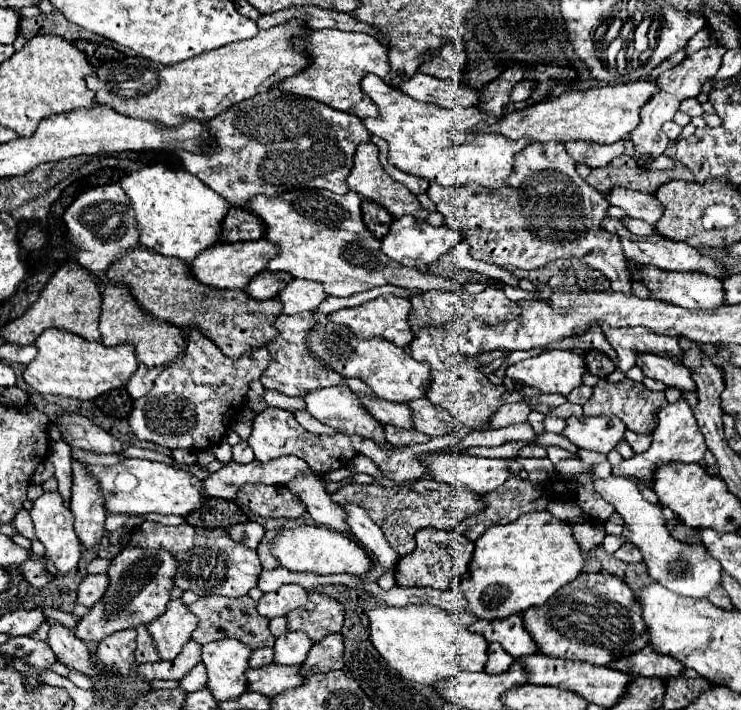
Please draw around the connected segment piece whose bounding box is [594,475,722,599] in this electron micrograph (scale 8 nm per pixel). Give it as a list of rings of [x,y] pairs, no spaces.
[[[612,475],[608,479],[594,477],[594,487],[608,503],[612,503],[616,507],[616,511],[624,519],[624,535],[622,537],[612,537],[612,535],[604,537],[602,547],[608,553],[614,553],[624,541],[638,545],[644,555],[644,563],[648,567],[650,577],[654,581],[658,581],[660,585],[664,585],[666,589],[670,589],[678,595],[684,595],[684,597],[702,599],[702,597],[708,597],[712,591],[716,591],[722,585],[720,563],[708,555],[708,551],[704,549],[702,543],[686,545],[686,543],[672,539],[672,535],[666,531],[666,521],[662,517],[660,505],[648,503],[630,479],[616,477],[616,475]]]

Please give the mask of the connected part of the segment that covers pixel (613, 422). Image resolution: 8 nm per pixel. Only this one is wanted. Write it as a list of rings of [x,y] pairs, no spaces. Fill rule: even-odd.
[[[568,417],[562,435],[580,449],[608,453],[624,439],[626,425],[616,417]]]

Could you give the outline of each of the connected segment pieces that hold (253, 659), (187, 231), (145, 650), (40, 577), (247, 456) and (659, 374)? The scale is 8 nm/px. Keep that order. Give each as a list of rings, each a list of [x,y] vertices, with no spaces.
[[[266,647],[252,651],[252,655],[250,655],[250,667],[270,665],[272,663],[272,655],[274,655],[274,651],[272,649],[266,649]]]
[[[158,163],[134,171],[132,175],[124,177],[120,185],[136,213],[140,243],[160,255],[176,257],[190,263],[200,251],[204,251],[208,245],[214,245],[218,241],[218,235],[222,243],[252,241],[262,239],[264,235],[264,229],[260,229],[258,233],[260,225],[254,215],[248,215],[248,211],[242,211],[242,207],[230,207],[224,197],[214,193],[208,185],[204,185],[188,171],[170,171]]]
[[[140,631],[138,633],[138,649],[136,649],[136,665],[142,663],[152,663],[158,661],[160,657],[156,655],[156,649],[152,647],[152,639],[148,639],[148,631]]]
[[[28,559],[28,561],[24,561],[24,563],[18,567],[18,571],[22,573],[22,577],[24,577],[32,587],[44,587],[44,585],[50,581],[50,573],[46,571],[44,563],[40,563],[40,561]]]
[[[236,445],[236,447],[234,447],[234,453],[232,453],[232,461],[234,461],[234,463],[240,463],[240,465],[252,463],[252,461],[254,461],[254,459],[252,459],[252,449],[250,449],[250,447],[240,449],[240,445]]]
[[[640,355],[638,367],[644,371],[646,377],[662,381],[670,387],[676,387],[686,393],[696,391],[696,383],[692,379],[694,371],[682,363],[674,363],[664,357],[658,357],[658,355]]]

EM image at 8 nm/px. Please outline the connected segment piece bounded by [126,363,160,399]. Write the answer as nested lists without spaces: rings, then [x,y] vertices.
[[[140,363],[138,369],[136,369],[136,373],[130,377],[130,381],[128,381],[128,385],[126,385],[130,397],[132,397],[132,399],[138,399],[138,397],[148,395],[150,389],[154,387],[154,381],[156,381],[158,375],[160,375],[160,369],[148,369],[148,367],[144,367],[144,365]]]

